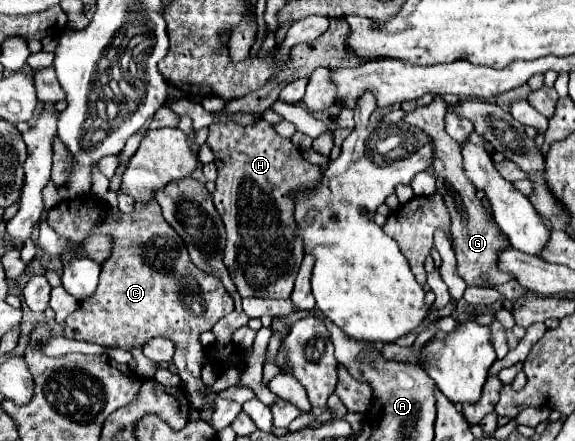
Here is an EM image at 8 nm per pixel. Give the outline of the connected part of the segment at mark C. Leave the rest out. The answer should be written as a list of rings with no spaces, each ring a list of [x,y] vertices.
[[[88,193],[84,197],[66,199],[52,207],[48,211],[48,223],[50,227],[68,241],[84,241],[90,235],[108,235],[112,239],[112,253],[102,263],[100,271],[100,283],[96,289],[96,295],[90,301],[80,303],[80,309],[76,309],[72,315],[64,321],[64,337],[76,339],[76,341],[90,341],[106,347],[120,347],[124,351],[132,351],[134,347],[144,347],[144,344],[155,336],[166,337],[175,345],[173,364],[178,369],[178,375],[186,383],[188,401],[194,409],[204,409],[206,397],[205,384],[201,379],[203,367],[204,347],[200,343],[200,333],[210,331],[224,315],[228,315],[234,309],[232,297],[226,293],[224,285],[206,273],[202,273],[188,257],[188,251],[184,247],[184,241],[180,235],[164,221],[160,205],[152,199],[148,205],[136,205],[132,213],[114,213],[108,209],[100,197]]]

